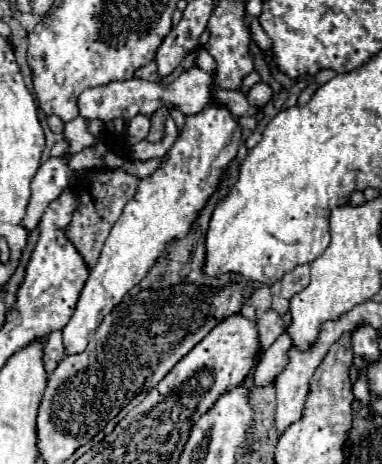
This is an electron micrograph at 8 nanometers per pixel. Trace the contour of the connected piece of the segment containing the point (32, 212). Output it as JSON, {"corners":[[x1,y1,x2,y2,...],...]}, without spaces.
{"corners":[[50,157,44,161,38,169,38,173,32,179,32,197,30,205,26,209,26,215,22,219,22,227,32,231,40,223,40,217,44,215,46,207,60,197,60,193,70,185,72,171,68,169,66,157]]}

